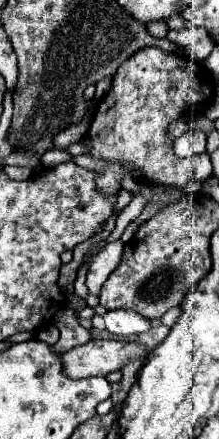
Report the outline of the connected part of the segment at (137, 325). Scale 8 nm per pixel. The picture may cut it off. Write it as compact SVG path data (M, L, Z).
M111 310L104 315L106 329L116 336L138 336L150 328L150 320L134 310Z

